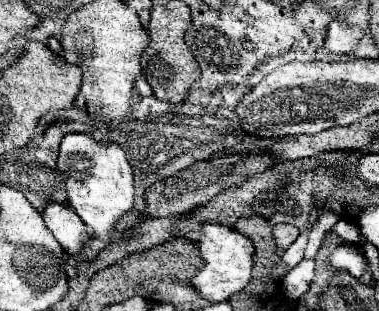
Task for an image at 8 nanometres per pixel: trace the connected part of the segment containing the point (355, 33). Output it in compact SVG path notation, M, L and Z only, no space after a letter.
M332 22L328 26L326 50L328 52L354 52L354 44L362 38L362 30L344 22Z

